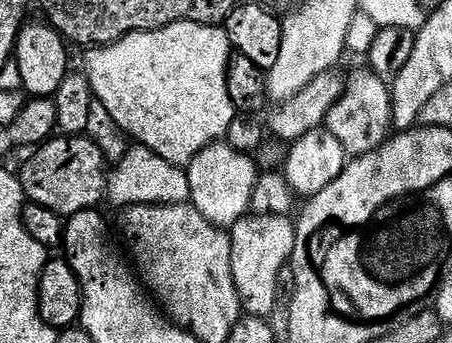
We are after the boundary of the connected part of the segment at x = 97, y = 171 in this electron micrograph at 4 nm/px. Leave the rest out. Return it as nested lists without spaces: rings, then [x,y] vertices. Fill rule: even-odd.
[[[74,134],[69,138],[62,138],[66,140],[58,140],[59,138],[51,138],[46,141],[45,144],[41,145],[37,149],[38,152],[34,157],[31,158],[30,161],[27,162],[26,165],[23,166],[22,172],[20,171],[20,179],[22,182],[22,189],[24,190],[24,194],[26,195],[27,201],[32,205],[39,204],[42,208],[47,208],[50,212],[55,212],[56,215],[62,216],[61,218],[69,218],[75,216],[76,214],[80,214],[81,212],[89,212],[91,210],[97,209],[99,207],[98,203],[101,200],[105,201],[108,196],[108,164],[106,168],[106,156],[102,153],[102,148],[97,144],[94,140],[89,140],[89,135],[86,134]]]

